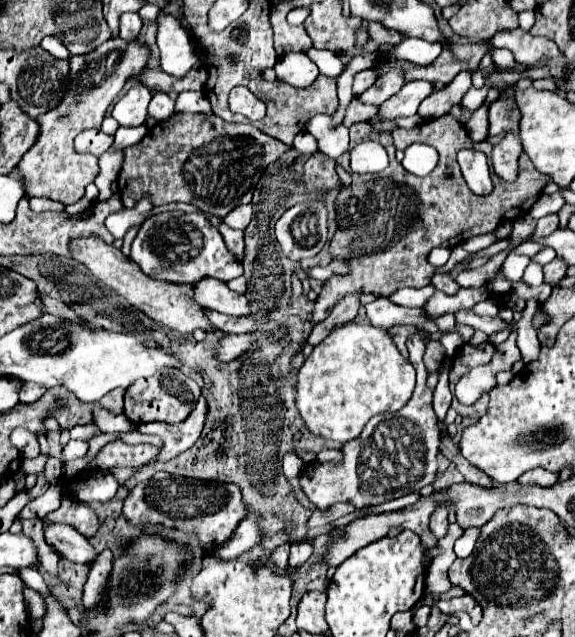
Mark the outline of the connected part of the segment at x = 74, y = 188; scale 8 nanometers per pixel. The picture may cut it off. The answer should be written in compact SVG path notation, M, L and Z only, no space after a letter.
M111 38L85 56L69 56L67 92L57 108L37 118L39 136L17 164L27 196L45 196L63 204L75 204L83 196L85 186L95 180L99 166L97 156L83 156L73 150L73 138L79 132L101 124L107 108L121 92L123 84L147 64L147 58L149 50L145 46L125 42L121 38Z

